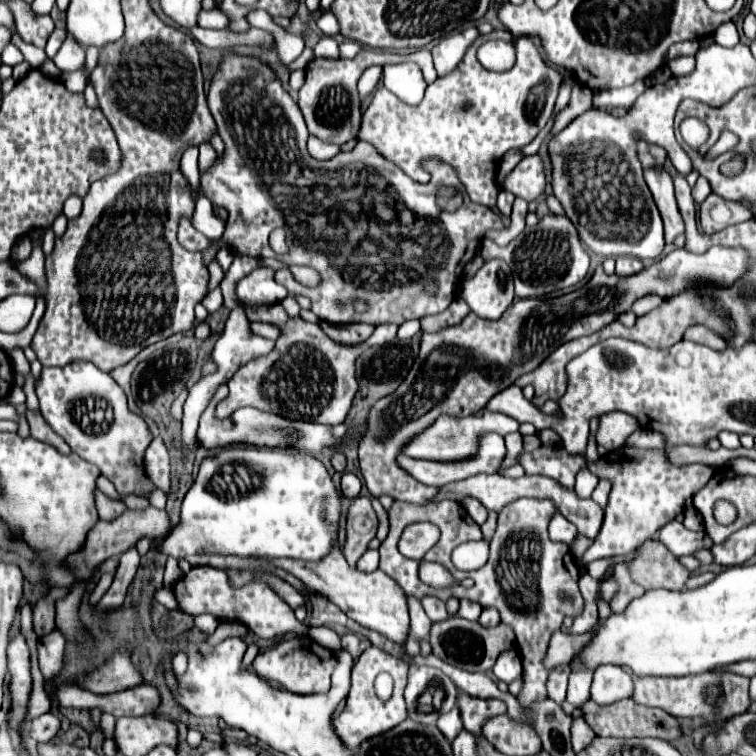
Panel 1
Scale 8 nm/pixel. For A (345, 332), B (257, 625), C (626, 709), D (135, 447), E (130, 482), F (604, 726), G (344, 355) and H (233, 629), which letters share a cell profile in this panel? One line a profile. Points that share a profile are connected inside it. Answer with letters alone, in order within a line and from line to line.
A
B
C F
D E
G
H

